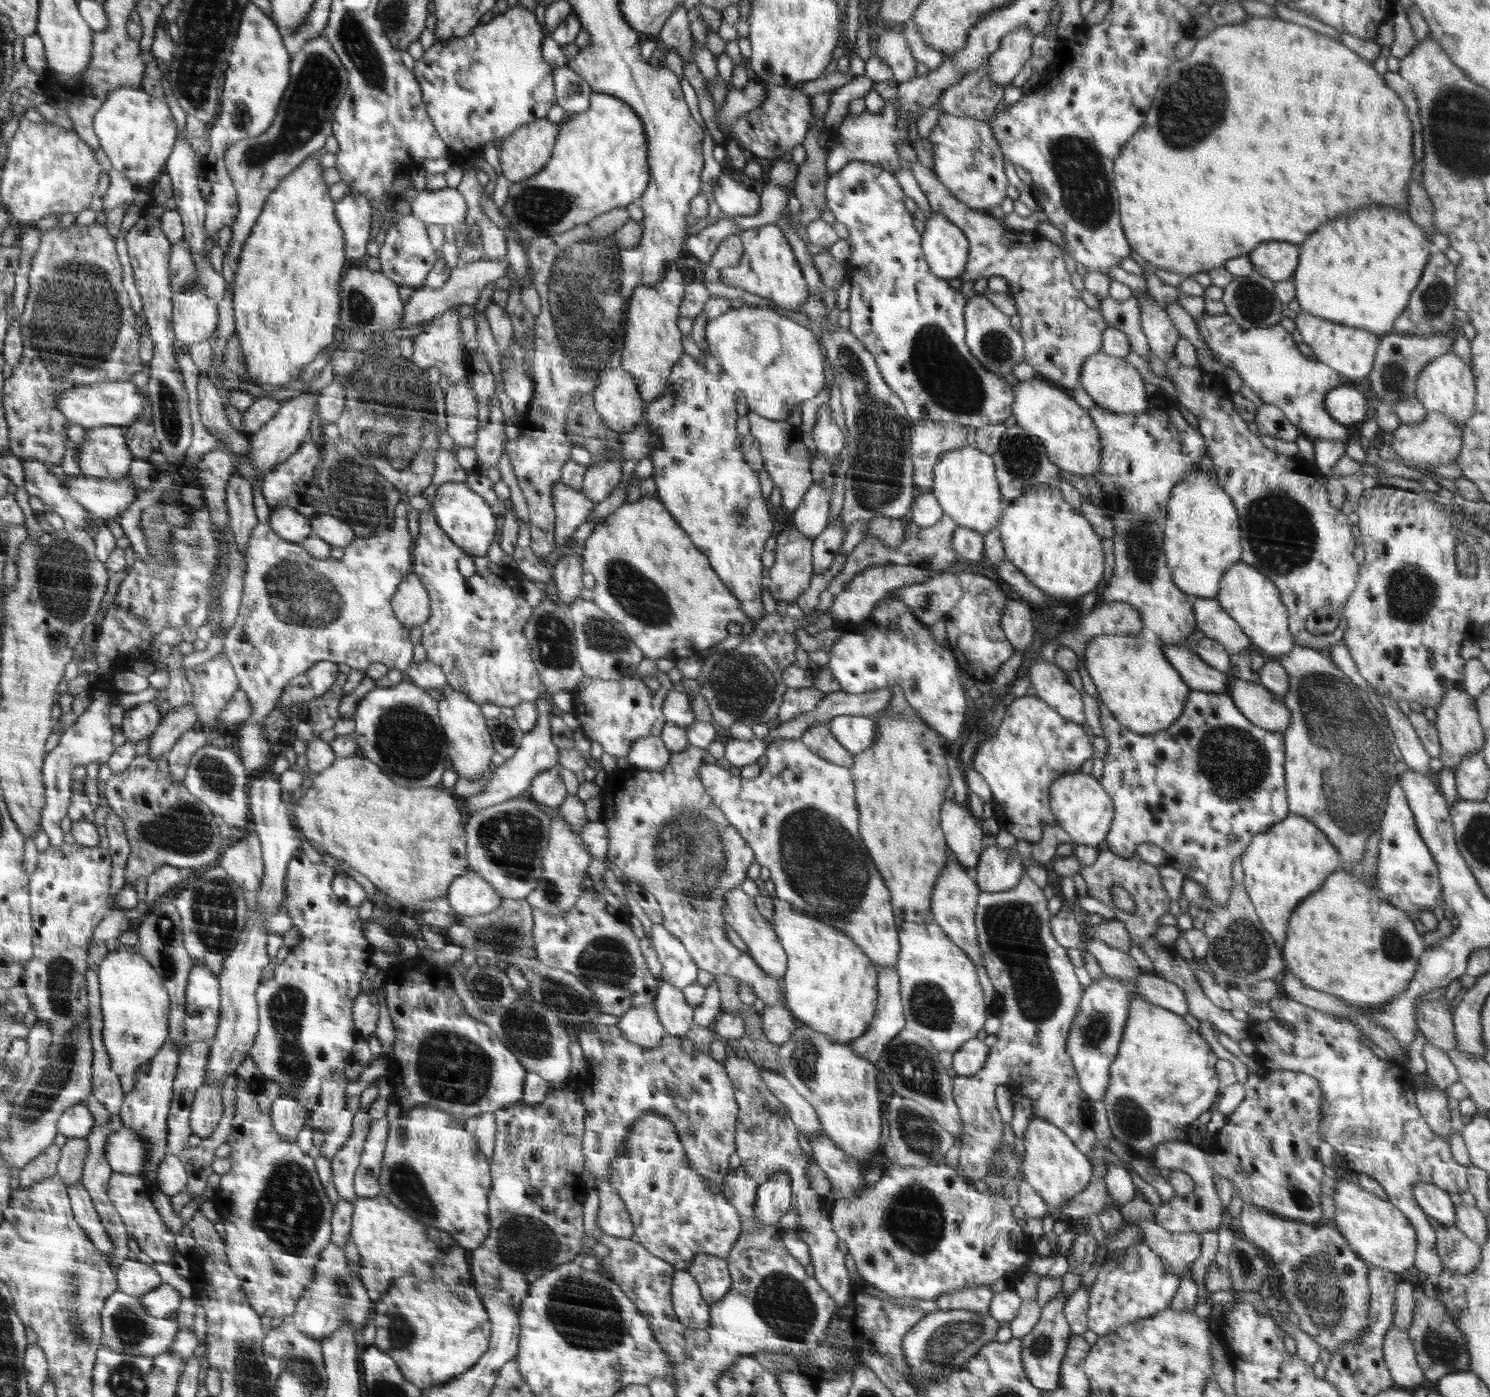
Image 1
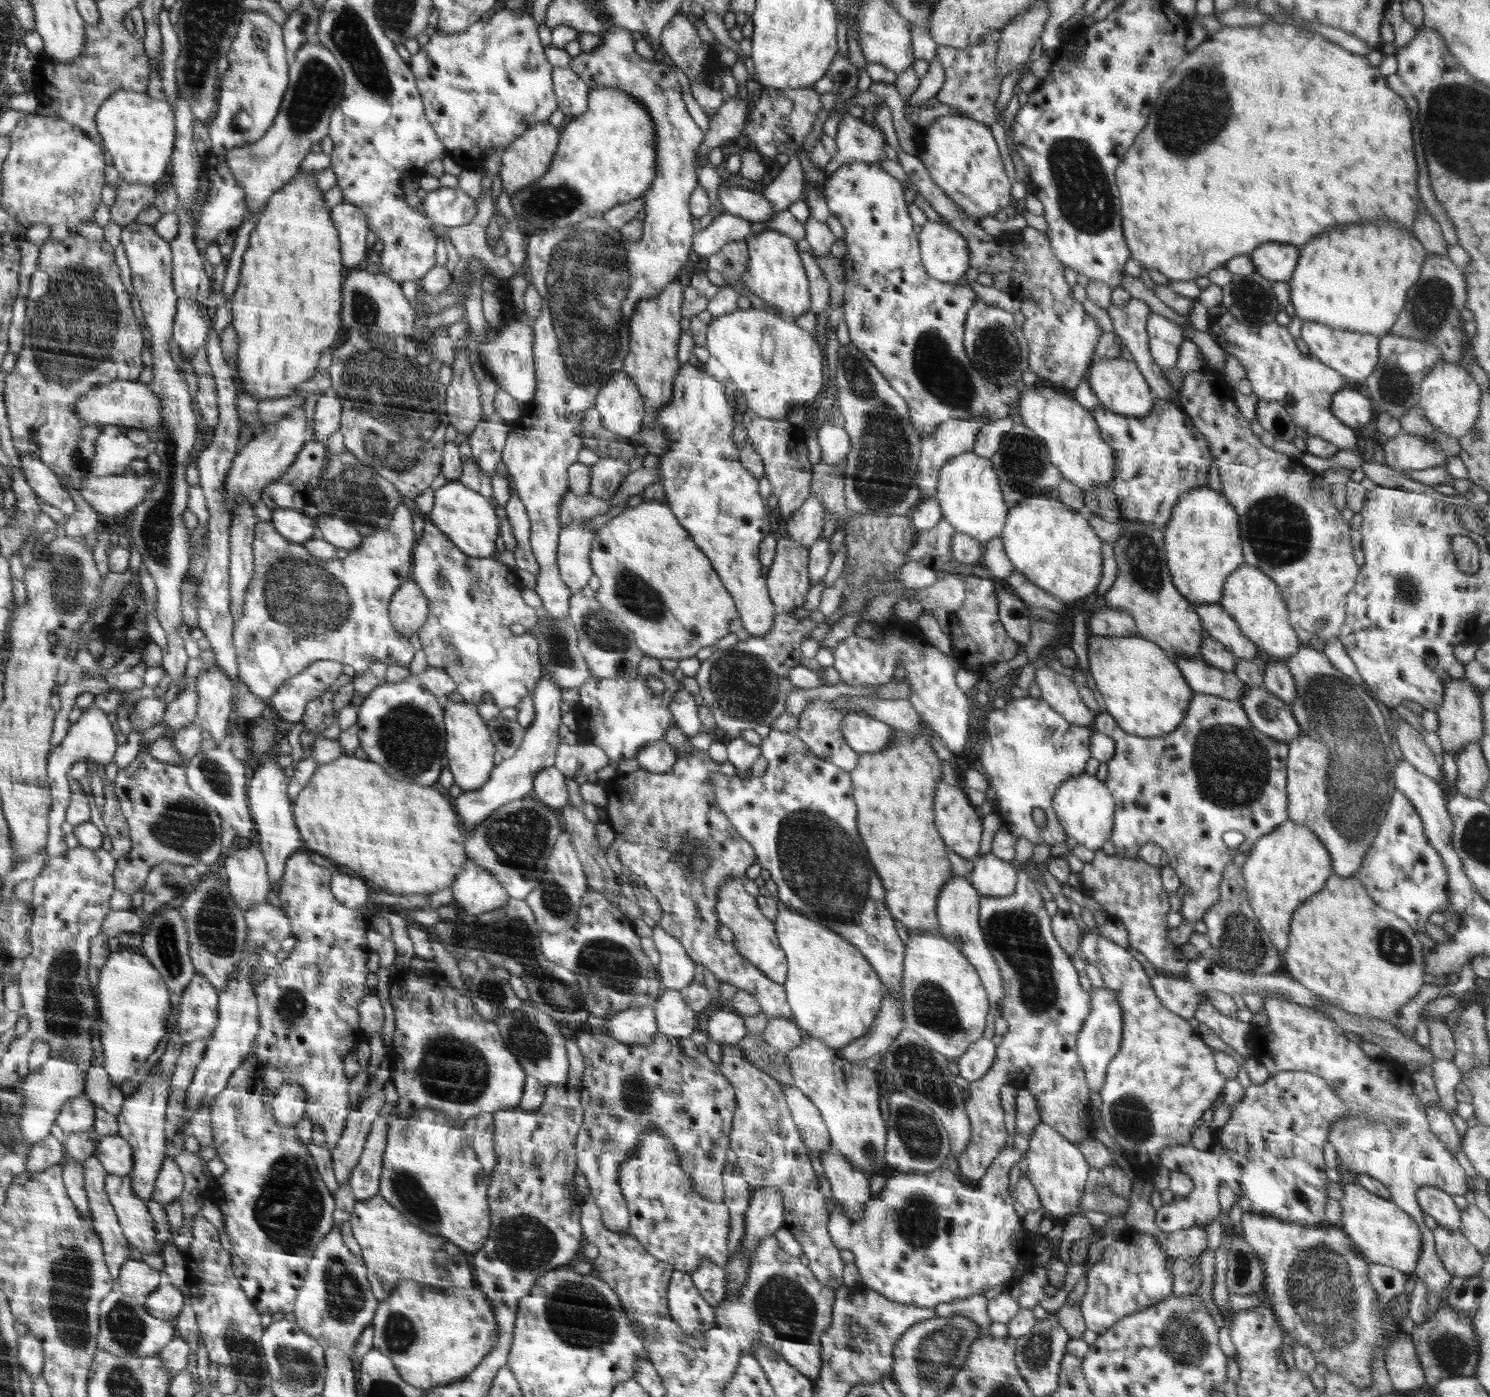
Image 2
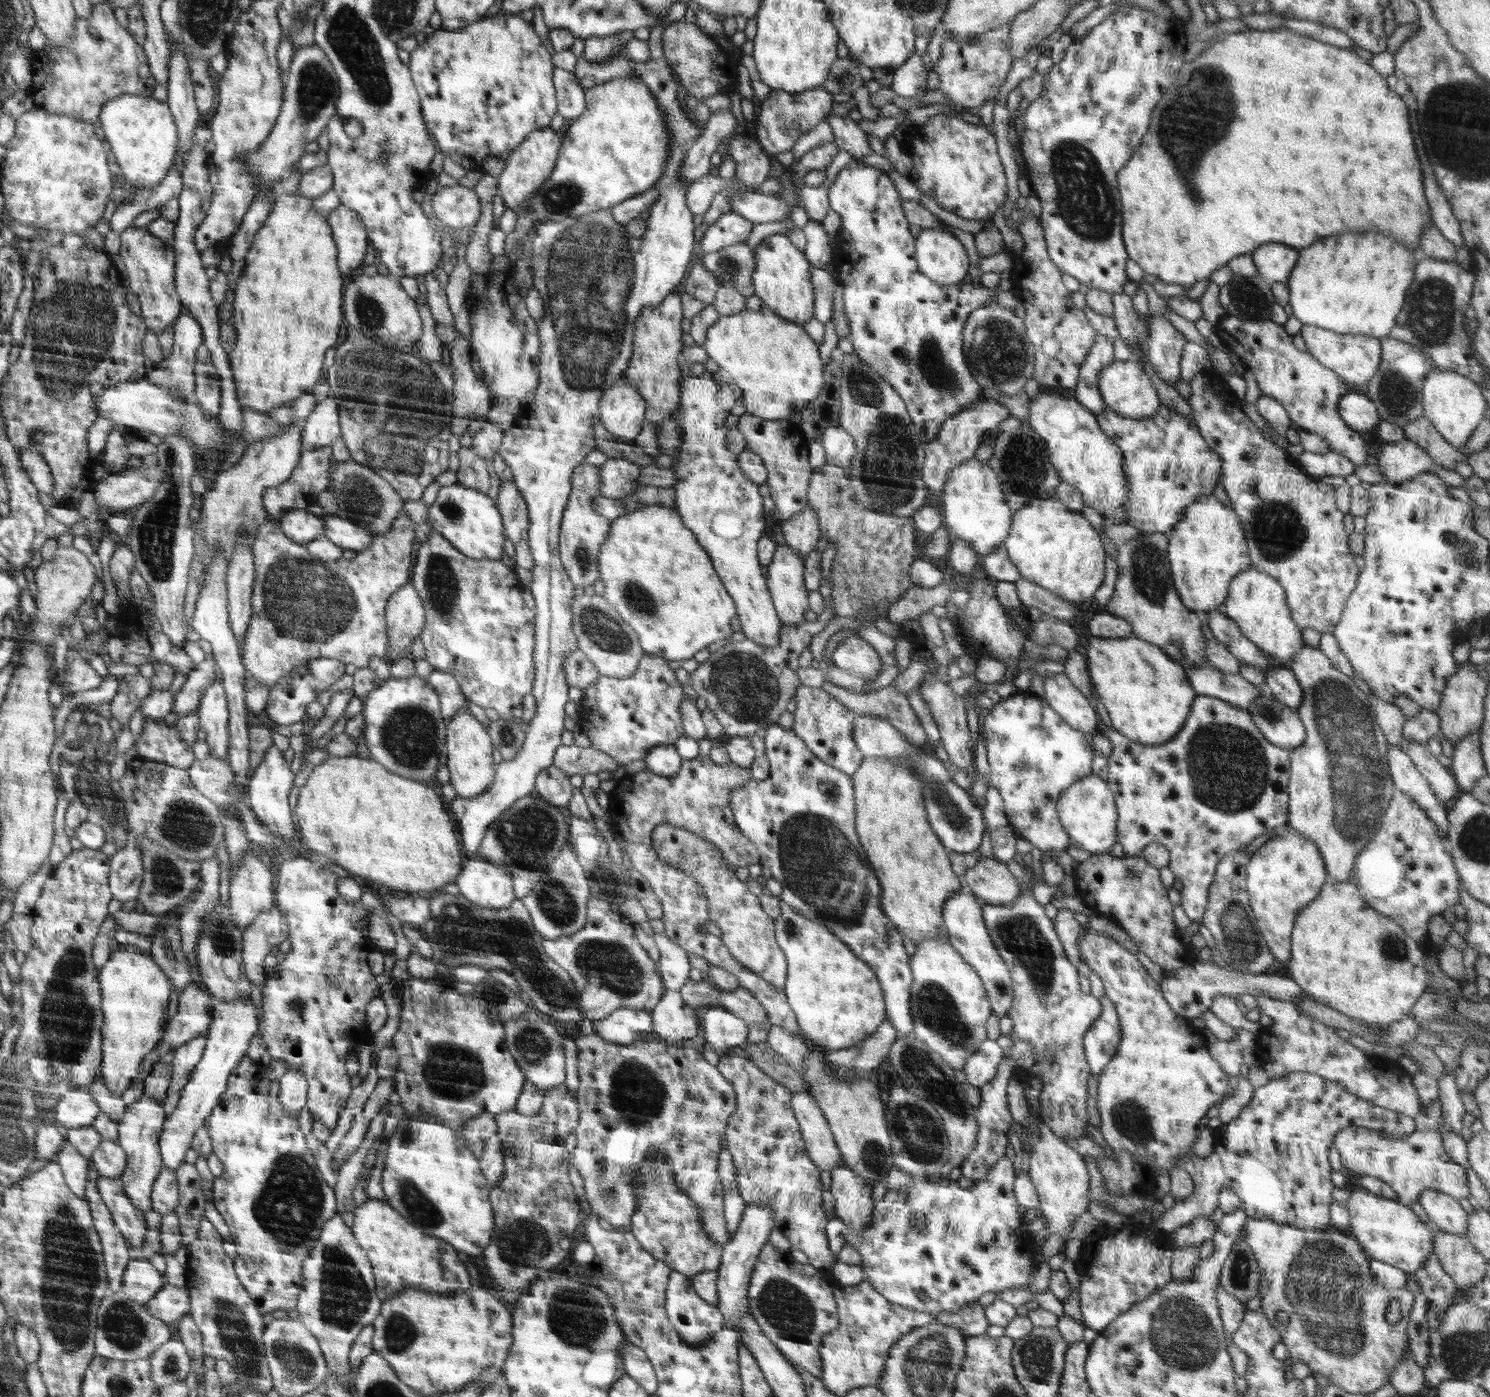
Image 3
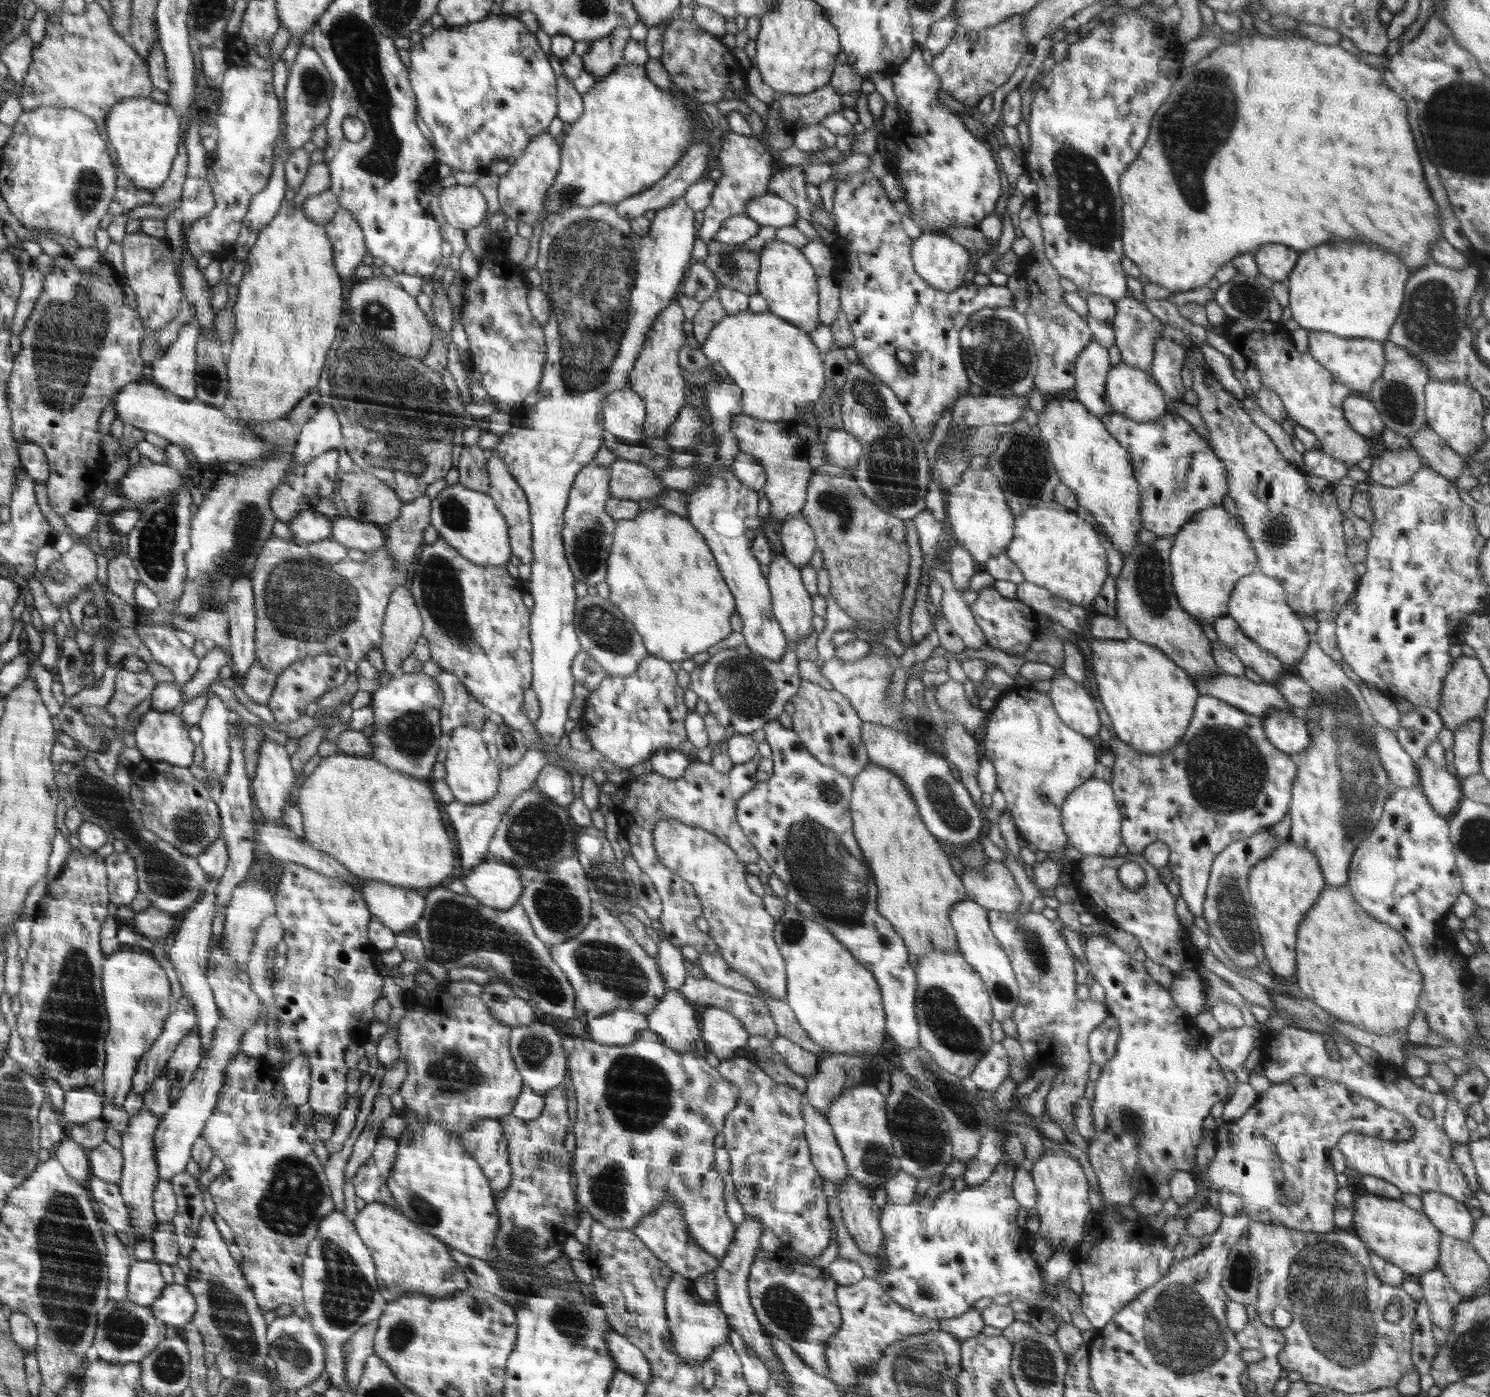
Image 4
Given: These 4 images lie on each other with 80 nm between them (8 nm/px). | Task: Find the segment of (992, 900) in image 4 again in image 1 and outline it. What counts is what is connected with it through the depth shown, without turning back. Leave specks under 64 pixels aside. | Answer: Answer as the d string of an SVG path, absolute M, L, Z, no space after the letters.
M989 845L980 855L976 866L975 881L984 892L1002 892L1014 888L1025 873L1019 854L1013 851L1010 858L1008 849Z

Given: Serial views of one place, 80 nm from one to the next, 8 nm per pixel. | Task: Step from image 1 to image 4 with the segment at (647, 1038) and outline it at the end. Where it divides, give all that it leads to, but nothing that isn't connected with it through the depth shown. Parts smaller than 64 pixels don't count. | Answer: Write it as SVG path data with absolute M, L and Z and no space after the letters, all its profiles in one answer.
M630 1010L593 1018L587 1021L588 1036L596 1043L608 1046L628 1045L638 1041L642 1030L648 1031L648 1018L644 1014Z

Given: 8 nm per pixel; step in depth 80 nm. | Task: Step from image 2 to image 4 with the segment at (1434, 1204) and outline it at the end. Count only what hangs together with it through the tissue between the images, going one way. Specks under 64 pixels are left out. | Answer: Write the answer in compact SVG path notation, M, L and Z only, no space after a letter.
M1438 1191L1422 1193L1421 1200L1423 1213L1441 1233L1460 1240L1469 1240L1474 1219L1465 1202L1457 1201Z

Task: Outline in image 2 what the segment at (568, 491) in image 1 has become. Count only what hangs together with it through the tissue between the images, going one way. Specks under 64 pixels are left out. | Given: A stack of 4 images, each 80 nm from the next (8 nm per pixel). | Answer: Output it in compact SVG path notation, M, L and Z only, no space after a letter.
M568 490L562 501L562 516L559 522L562 528L566 528L568 524L584 523L595 516L608 513L610 510L608 499L596 498L594 495L578 496Z

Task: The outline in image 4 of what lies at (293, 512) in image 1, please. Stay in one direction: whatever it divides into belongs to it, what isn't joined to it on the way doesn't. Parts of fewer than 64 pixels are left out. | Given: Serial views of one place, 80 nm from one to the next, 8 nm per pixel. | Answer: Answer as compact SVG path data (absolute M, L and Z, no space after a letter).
M315 510L303 511L294 517L288 527L293 540L298 544L308 544L324 539L331 539L332 521Z

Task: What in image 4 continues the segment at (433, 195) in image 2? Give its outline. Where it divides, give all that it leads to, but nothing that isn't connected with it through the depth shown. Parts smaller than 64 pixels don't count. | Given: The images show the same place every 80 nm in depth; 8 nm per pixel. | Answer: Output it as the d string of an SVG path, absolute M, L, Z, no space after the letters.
M476 185L443 188L438 198L447 223L464 231L478 226L488 210L486 199Z

